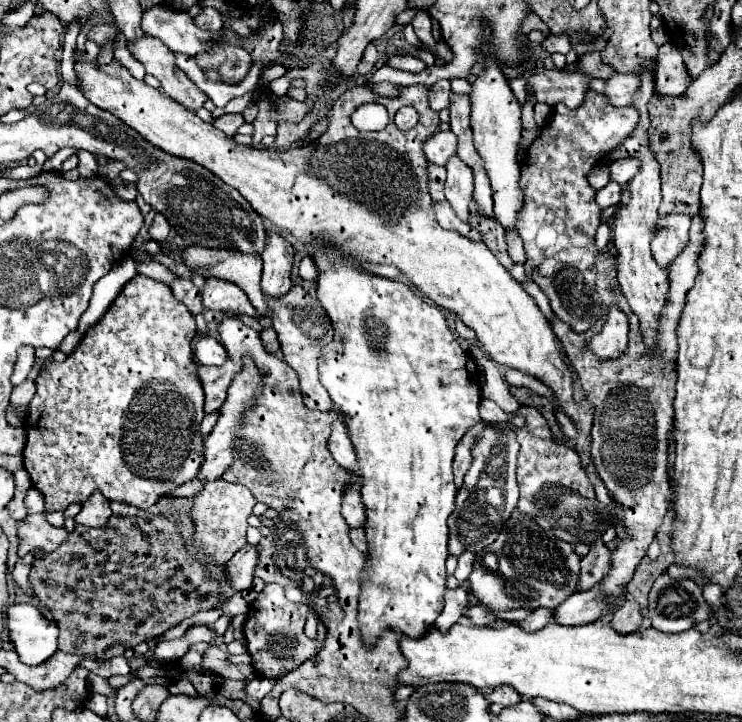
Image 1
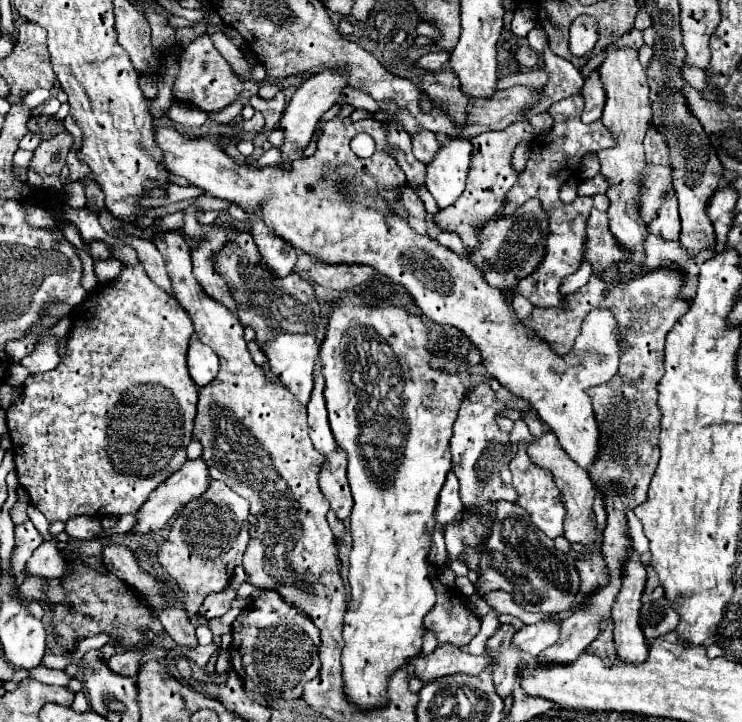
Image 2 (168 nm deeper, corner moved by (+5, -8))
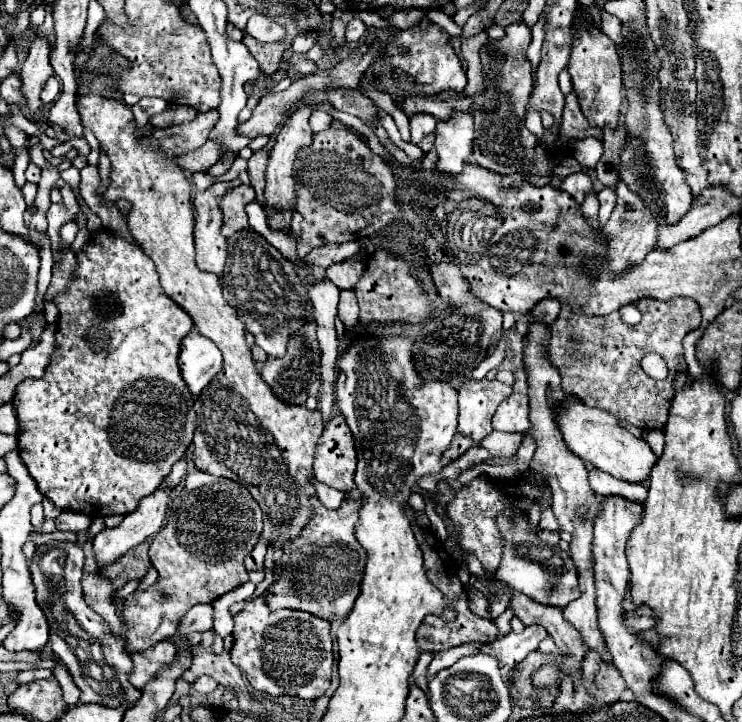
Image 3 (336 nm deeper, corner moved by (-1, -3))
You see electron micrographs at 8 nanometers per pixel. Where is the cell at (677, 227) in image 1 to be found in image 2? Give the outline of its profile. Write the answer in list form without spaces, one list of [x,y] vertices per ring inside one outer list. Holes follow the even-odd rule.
[[[669,191],[665,195],[665,201],[661,203],[659,211],[657,211],[657,219],[647,227],[649,233],[661,235],[663,239],[669,241],[677,241],[679,233],[681,233],[681,221],[679,221],[679,213],[677,213],[677,199],[675,193]]]

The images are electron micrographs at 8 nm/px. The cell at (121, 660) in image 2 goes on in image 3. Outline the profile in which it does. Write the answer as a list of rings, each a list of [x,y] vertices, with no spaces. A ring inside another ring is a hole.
[[[201,470],[189,472],[183,480],[183,486],[179,486],[171,494],[171,512],[167,516],[167,524],[153,538],[151,548],[149,548],[151,564],[155,566],[155,570],[159,570],[159,578],[153,586],[147,588],[147,592],[143,592],[139,596],[131,594],[123,604],[123,618],[127,620],[127,626],[129,626],[129,632],[125,638],[127,654],[143,652],[143,650],[155,646],[157,642],[173,638],[183,616],[195,604],[213,602],[215,598],[245,584],[249,580],[249,574],[243,566],[243,558],[257,544],[261,530],[263,530],[261,508],[259,508],[259,504],[255,504],[253,496],[247,492],[247,488],[243,488],[241,484],[235,484],[231,480],[215,478]]]

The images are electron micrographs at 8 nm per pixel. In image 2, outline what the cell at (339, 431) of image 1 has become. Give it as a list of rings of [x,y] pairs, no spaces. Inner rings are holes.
[[[315,365],[313,393],[311,393],[311,399],[309,399],[309,405],[307,405],[309,437],[311,437],[313,445],[315,445],[315,449],[319,449],[323,455],[329,455],[329,453],[335,451],[337,443],[333,441],[333,433],[329,429],[323,389],[325,389],[325,379],[323,379],[323,373],[321,373],[321,365]]]

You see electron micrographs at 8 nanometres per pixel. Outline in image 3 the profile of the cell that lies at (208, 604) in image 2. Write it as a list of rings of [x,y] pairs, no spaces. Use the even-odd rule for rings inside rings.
[[[197,604],[191,608],[179,624],[179,634],[191,634],[191,632],[205,632],[213,628],[213,604]]]

